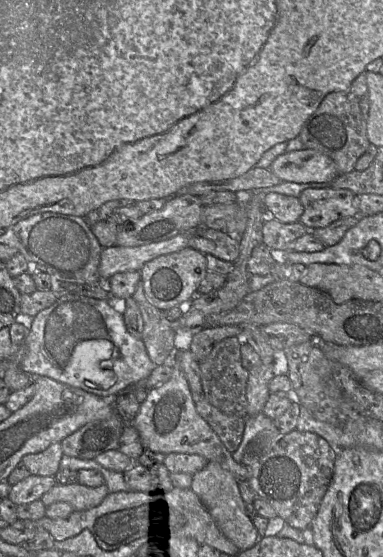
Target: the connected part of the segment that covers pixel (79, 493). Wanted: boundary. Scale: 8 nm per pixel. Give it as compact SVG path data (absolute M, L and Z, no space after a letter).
M78 483L56 484L40 500L46 507L56 502L66 502L74 511L85 511L98 506L108 494L105 484L98 487L87 487Z

